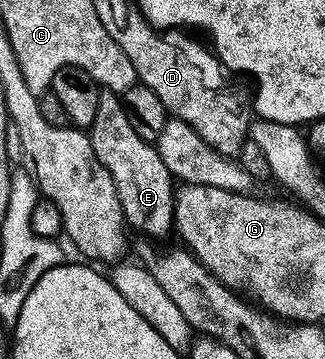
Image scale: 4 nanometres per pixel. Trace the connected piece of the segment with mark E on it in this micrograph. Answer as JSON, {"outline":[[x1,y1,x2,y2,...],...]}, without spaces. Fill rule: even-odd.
{"outline":[[108,90,97,98,97,108,93,112,93,124,87,130,95,158,111,174,115,190,119,194,121,209,130,229,138,228,142,237,165,236,174,231,173,198,175,178,167,170,163,158,159,158,156,147,150,141,135,134,135,126,127,118,122,97]]}

